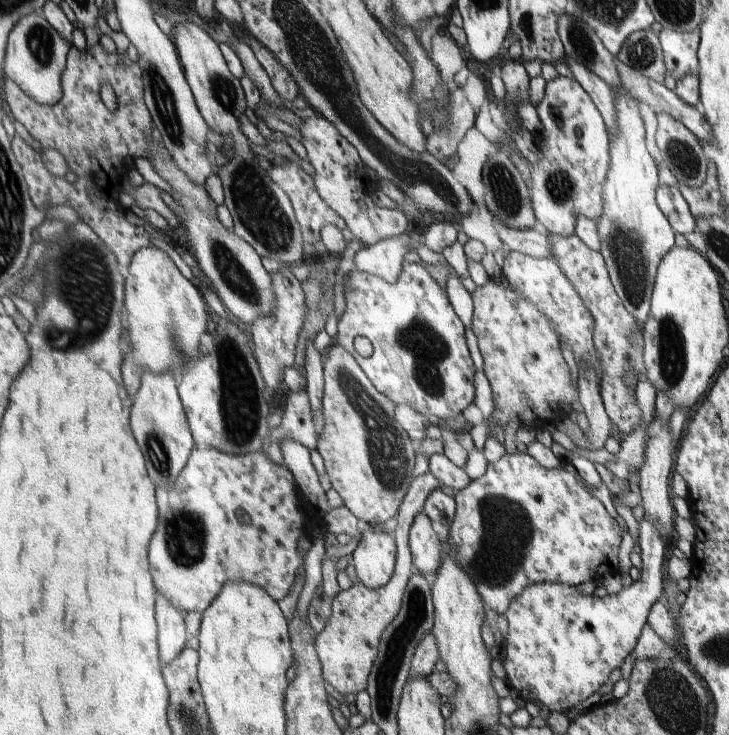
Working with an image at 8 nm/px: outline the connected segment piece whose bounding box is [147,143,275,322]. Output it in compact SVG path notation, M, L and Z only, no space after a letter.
M153 143L149 147L147 158L156 172L172 186L171 195L180 195L178 202L188 215L184 222L187 235L190 236L189 243L194 248L193 256L206 275L206 283L219 296L225 308L241 322L251 322L269 315L274 308L275 294L270 273L264 269L258 252L218 220L217 204L210 198L204 186L192 182L179 169L163 143L159 146Z

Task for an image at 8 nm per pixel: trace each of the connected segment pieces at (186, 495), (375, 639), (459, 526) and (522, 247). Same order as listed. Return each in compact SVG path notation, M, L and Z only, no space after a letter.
M195 444L190 460L172 490L158 488L158 504L162 504L162 528L158 528L158 536L154 536L154 544L150 544L150 564L154 564L154 584L157 585L159 594L171 601L179 611L187 613L206 611L220 594L221 588L230 581L260 585L270 593L270 596L273 596L274 600L283 599L290 592L298 570L304 567L302 556L298 552L298 538L302 536L304 518L298 508L298 496L296 496L296 486L294 486L292 475L282 464L277 465L271 461L264 451L253 452L249 455L229 455L215 448L203 449Z
M430 470L413 480L396 516L398 523L394 532L398 543L397 571L393 572L389 582L377 589L371 589L364 583L349 584L333 598L331 616L324 629L317 634L315 644L319 659L322 660L322 668L325 670L326 682L343 696L367 690L373 664L380 652L382 636L401 612L404 594L413 576L414 560L412 546L409 544L410 527L413 526L417 514L425 507L429 494L443 486L443 482L440 482Z
M504 453L498 462L487 463L486 472L455 495L457 509L448 540L485 603L495 613L504 615L528 585L562 583L576 587L582 582L599 580L604 574L620 573L618 550L624 532L591 491L575 472L566 468L548 470L528 453Z
M494 216L493 224L500 240L512 251L518 251L537 259L553 260L551 242L548 236L544 236L534 229L520 230L507 227L506 224Z

